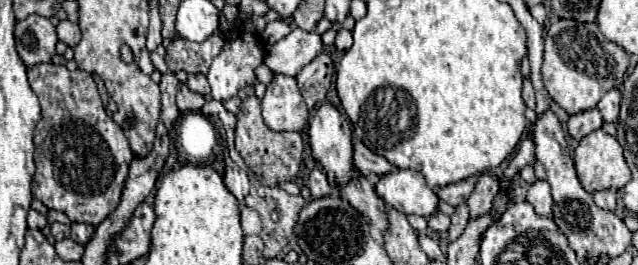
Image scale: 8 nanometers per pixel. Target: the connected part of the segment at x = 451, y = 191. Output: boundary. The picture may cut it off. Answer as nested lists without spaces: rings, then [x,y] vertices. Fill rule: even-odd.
[[[472,176],[468,180],[462,180],[462,182],[456,182],[456,184],[436,188],[436,194],[438,194],[440,200],[444,200],[444,202],[448,202],[452,206],[458,206],[458,204],[468,200],[468,196],[472,194],[474,186],[476,186],[476,176]]]

